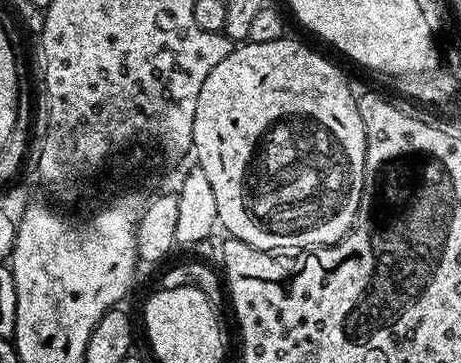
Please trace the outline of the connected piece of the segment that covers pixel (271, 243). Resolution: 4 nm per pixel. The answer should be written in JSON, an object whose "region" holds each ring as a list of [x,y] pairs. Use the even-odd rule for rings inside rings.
{"region":[[[283,37],[276,41],[260,41],[259,43],[243,42],[235,46],[208,73],[204,85],[200,89],[200,97],[196,97],[196,115],[198,117],[198,141],[194,144],[193,154],[198,154],[197,166],[201,167],[204,177],[212,184],[212,194],[216,197],[216,213],[218,223],[227,232],[229,238],[244,241],[244,245],[252,245],[261,251],[275,253],[297,253],[312,247],[331,247],[354,228],[354,222],[360,209],[362,190],[364,189],[364,161],[366,160],[366,134],[364,121],[360,121],[360,109],[356,91],[350,88],[348,80],[334,63],[329,63],[313,46],[302,51],[301,38]]]}

